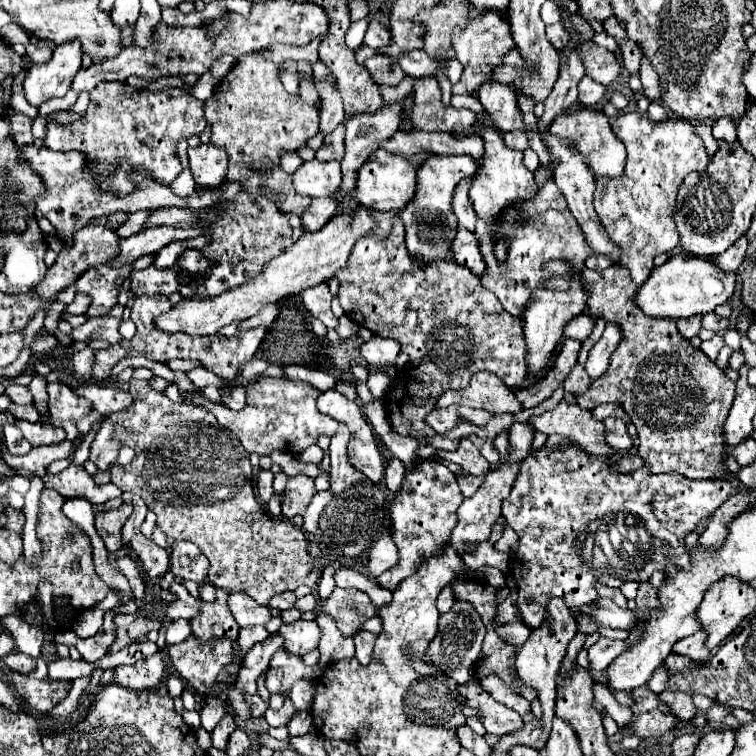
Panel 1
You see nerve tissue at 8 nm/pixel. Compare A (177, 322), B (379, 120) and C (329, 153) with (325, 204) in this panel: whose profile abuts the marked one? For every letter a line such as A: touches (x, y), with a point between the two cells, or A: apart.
A: touches (323, 225)
B: touches (339, 203)
C: apart

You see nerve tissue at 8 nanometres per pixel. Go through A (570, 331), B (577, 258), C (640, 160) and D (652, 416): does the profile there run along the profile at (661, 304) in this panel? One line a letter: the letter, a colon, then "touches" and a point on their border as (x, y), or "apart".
A: apart
B: apart
C: touches (648, 276)
D: touches (645, 313)

